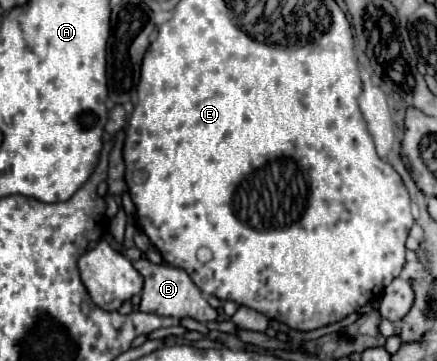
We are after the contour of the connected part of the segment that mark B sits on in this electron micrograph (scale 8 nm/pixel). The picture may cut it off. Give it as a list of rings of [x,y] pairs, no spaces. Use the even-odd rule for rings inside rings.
[[[147,259],[133,261],[133,267],[143,275],[145,287],[143,287],[143,297],[141,297],[141,311],[143,313],[155,313],[155,315],[169,315],[177,319],[191,317],[195,321],[207,323],[217,319],[217,311],[207,303],[203,293],[197,289],[197,285],[191,281],[191,277],[177,267],[171,265],[155,265]]]

